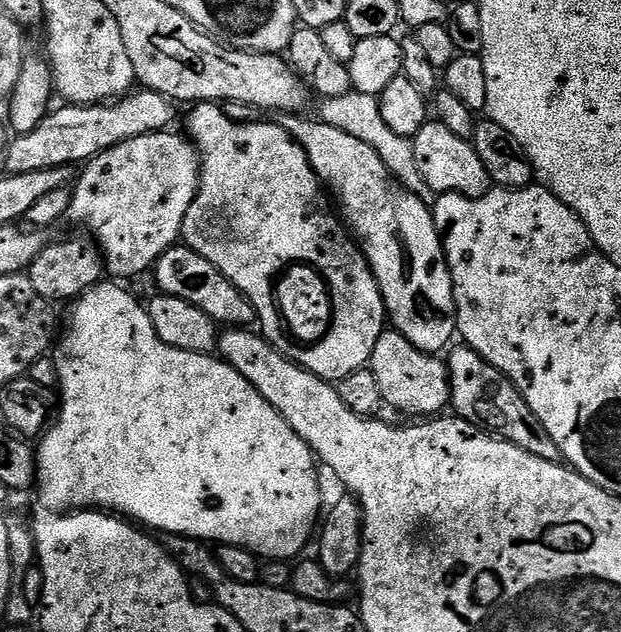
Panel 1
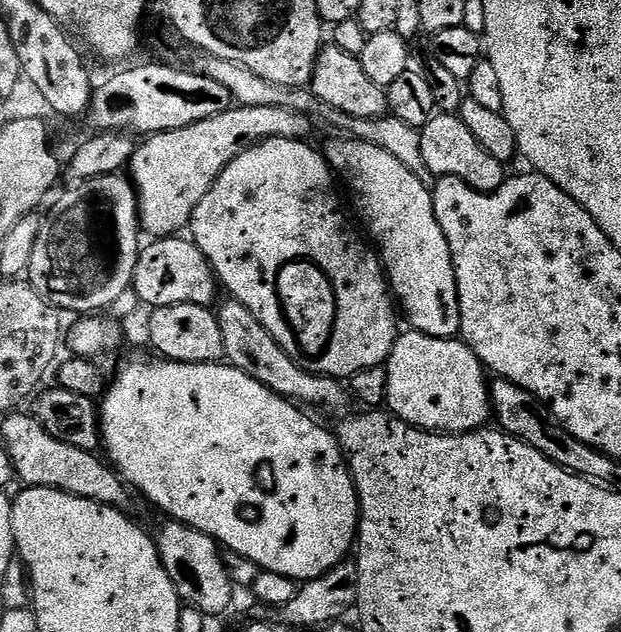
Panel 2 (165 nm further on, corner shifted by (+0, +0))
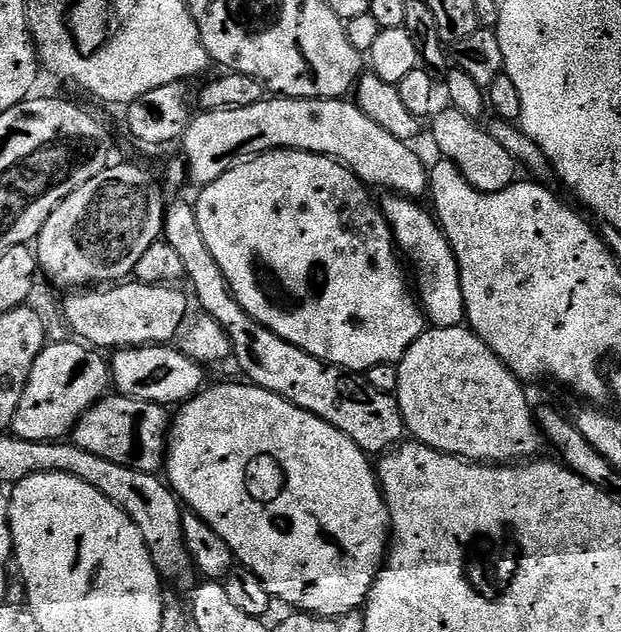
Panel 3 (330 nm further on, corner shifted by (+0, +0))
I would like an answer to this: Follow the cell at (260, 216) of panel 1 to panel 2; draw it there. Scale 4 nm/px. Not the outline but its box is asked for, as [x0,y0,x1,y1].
[190,136,398,378]

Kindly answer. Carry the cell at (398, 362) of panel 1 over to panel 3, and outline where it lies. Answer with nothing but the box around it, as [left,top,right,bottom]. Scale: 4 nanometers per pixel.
[395,326,542,462]

